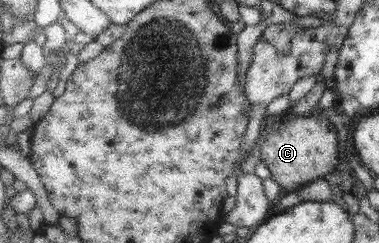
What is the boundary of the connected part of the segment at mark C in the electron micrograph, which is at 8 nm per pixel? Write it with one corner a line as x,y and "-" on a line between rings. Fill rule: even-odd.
313,112
309,116
298,116
289,122
281,124
278,119
271,119
275,124
271,127
265,140
261,141
261,161
270,169
272,178
286,191
295,193
310,185
310,181
315,177
320,178
327,173
332,173
340,165
340,151
338,151
338,131
336,127
326,119
325,116

